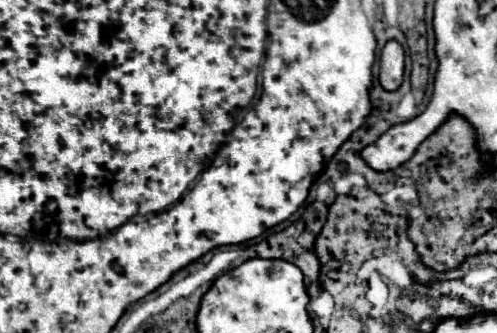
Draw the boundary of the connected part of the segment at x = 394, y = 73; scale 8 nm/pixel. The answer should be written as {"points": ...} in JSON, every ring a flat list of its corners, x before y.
{"points":[[390,40,380,54,380,84,384,90,396,90,404,76,404,50,398,42]]}

